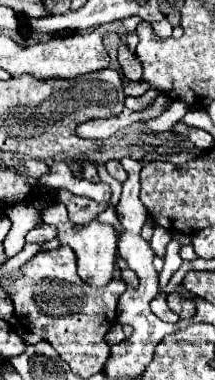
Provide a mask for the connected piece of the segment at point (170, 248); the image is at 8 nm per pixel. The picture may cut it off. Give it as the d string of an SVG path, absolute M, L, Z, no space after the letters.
M171 240L171 242L167 244L165 266L163 266L161 274L159 274L159 282L161 282L161 284L167 284L169 278L173 276L173 272L179 270L179 266L181 266L181 262L183 262L181 256L179 256L179 250L181 250L181 242L179 242L179 240Z

